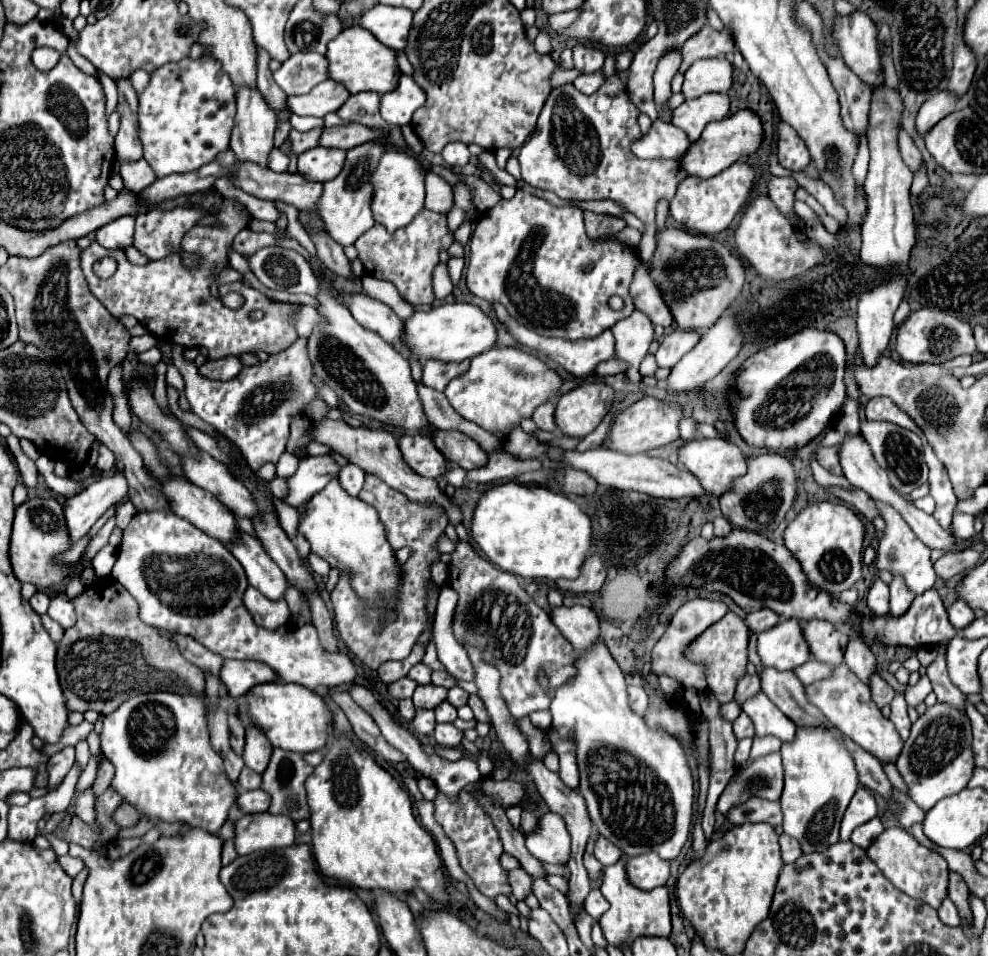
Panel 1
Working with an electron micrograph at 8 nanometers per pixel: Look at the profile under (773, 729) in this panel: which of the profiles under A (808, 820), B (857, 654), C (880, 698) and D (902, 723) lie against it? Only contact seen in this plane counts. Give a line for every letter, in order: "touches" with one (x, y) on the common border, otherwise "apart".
A: touches (794, 738)
B: apart
C: apart
D: apart

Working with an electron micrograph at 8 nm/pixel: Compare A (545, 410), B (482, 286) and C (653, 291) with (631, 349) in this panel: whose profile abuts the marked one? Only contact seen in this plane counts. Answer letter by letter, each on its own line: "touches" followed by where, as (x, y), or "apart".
A: apart
B: touches (623, 318)
C: touches (646, 314)

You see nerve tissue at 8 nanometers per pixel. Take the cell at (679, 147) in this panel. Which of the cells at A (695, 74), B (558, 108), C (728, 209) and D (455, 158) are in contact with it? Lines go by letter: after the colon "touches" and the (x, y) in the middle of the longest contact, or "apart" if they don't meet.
A: apart
B: touches (648, 158)
C: apart
D: apart

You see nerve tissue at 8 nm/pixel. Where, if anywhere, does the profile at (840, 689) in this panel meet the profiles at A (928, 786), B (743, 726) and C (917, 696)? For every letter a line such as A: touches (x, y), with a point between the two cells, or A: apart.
A: touches (899, 752)
B: apart
C: apart

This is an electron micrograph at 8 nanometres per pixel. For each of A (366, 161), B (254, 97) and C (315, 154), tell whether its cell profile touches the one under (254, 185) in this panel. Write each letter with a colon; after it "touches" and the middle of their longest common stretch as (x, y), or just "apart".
A: touches (320, 199)
B: touches (252, 164)
C: touches (308, 179)

